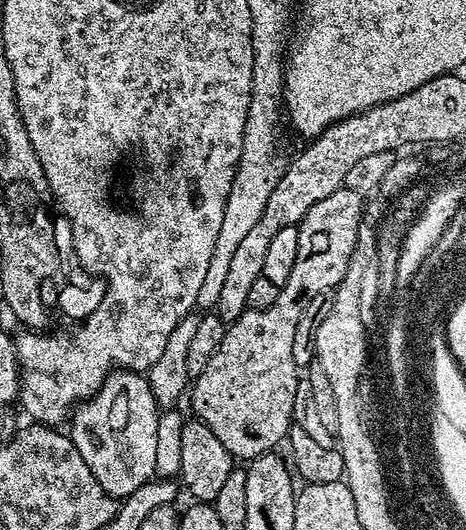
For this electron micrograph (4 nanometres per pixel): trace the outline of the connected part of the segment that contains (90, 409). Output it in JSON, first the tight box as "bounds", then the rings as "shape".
{"bounds":[70,370,158,498],"shape":[[[113,370],[102,386],[71,413],[70,435],[82,462],[90,466],[90,474],[111,496],[123,498],[134,494],[138,486],[156,476],[154,462],[158,446],[158,407],[147,375],[131,370]]]}

